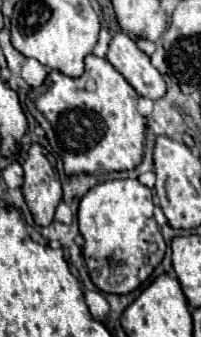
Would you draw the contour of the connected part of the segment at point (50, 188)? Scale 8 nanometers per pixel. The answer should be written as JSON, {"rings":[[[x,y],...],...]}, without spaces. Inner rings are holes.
{"rings":[[[32,144],[24,162],[24,200],[38,226],[48,226],[54,220],[54,210],[62,200],[60,180],[40,144]]]}

